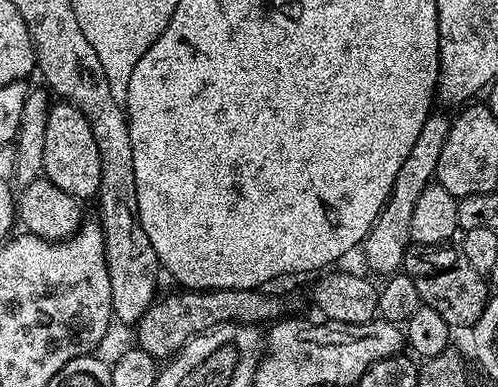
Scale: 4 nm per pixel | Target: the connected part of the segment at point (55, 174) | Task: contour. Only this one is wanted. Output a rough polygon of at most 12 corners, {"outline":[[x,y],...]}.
{"outline":[[72,103],[47,112],[43,175],[80,201],[99,194],[93,129]]}

